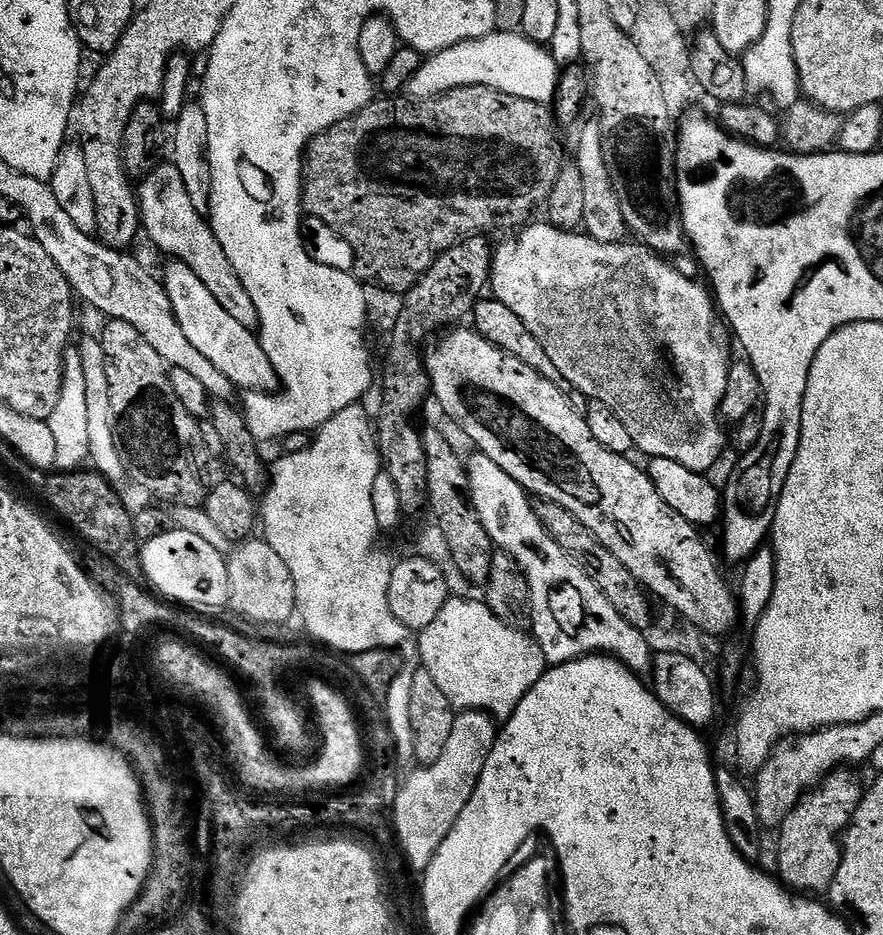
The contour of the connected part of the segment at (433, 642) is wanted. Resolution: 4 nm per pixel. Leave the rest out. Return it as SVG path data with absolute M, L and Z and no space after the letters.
M449 598L438 618L419 633L419 660L430 678L438 682L438 690L456 710L479 710L496 718L507 718L522 702L524 695L544 677L546 661L536 637L527 631L519 632L509 621L501 619L488 608L483 599L456 600Z

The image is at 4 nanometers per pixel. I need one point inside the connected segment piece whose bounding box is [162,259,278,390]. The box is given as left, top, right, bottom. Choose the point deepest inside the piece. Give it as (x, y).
(235, 349)

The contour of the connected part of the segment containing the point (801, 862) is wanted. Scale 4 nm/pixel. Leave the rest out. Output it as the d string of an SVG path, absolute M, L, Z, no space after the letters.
M837 770L825 776L815 788L801 796L792 813L779 825L779 875L797 893L820 894L816 892L827 893L831 889L842 851L838 837L851 824L852 815L856 813L856 808L865 794L865 789L856 785L855 778L844 771L848 770Z

